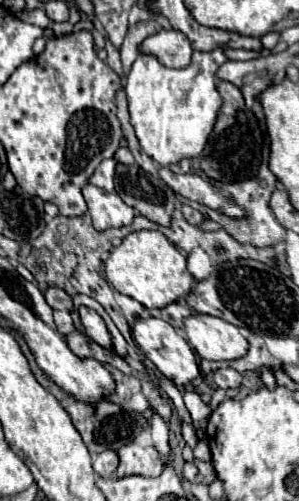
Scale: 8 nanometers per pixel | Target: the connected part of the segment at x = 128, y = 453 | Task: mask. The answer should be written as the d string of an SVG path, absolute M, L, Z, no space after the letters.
M129 443L117 451L119 455L119 467L117 477L127 475L145 475L145 477L157 477L163 471L161 455L155 447L139 447L135 443Z

